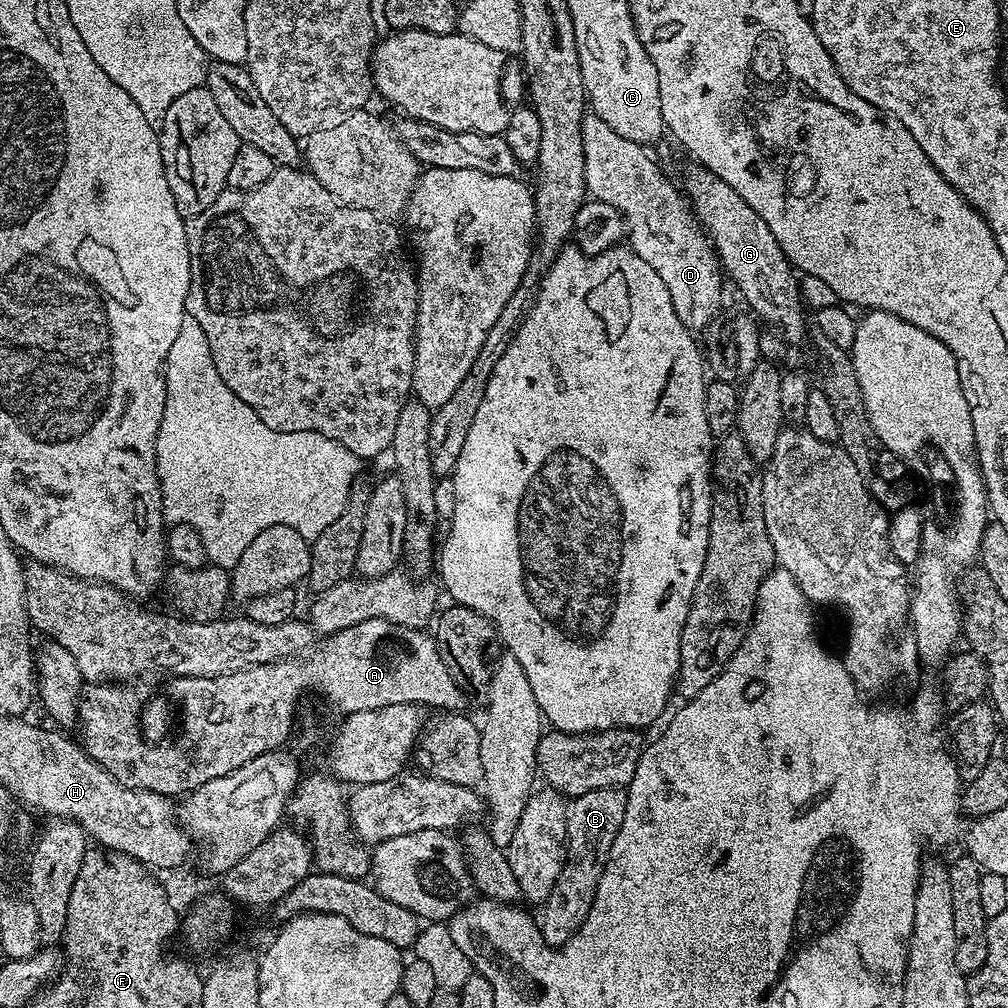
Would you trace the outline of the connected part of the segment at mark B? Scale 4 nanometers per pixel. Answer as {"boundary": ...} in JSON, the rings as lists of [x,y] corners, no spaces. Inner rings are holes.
{"boundary":[[[623,788],[590,790],[590,794],[575,797],[568,804],[568,855],[564,858],[562,874],[550,890],[550,898],[542,905],[544,913],[538,916],[540,933],[547,944],[565,944],[586,922],[590,906],[594,906],[594,894],[598,894],[598,882],[606,870],[610,846],[618,838],[618,830],[626,818],[627,791]]]}

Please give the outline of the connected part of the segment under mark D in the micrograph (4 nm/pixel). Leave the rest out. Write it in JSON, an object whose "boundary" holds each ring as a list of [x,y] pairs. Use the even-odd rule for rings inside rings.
{"boundary":[[[594,114],[585,115],[582,122],[582,150],[587,195],[593,200],[614,206],[624,215],[627,243],[638,254],[638,258],[642,258],[642,262],[650,262],[650,266],[658,270],[658,278],[666,282],[666,290],[670,290],[670,302],[674,302],[674,310],[684,325],[690,330],[707,329],[717,319],[716,311],[720,308],[722,265],[683,191],[676,189],[675,182],[644,153],[647,152],[645,145],[622,138],[622,134],[614,134],[614,130],[610,130],[610,126],[606,126],[606,122]]]}

